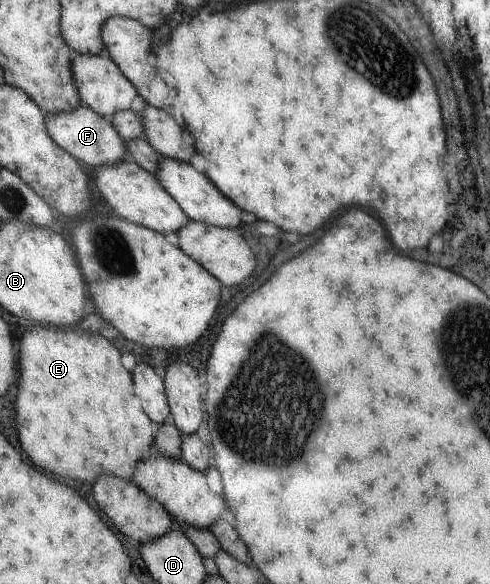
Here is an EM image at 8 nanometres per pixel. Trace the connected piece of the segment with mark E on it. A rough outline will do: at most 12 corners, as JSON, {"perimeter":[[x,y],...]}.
{"perimeter":[[24,335],[21,448],[131,481],[157,427],[110,341]]}

